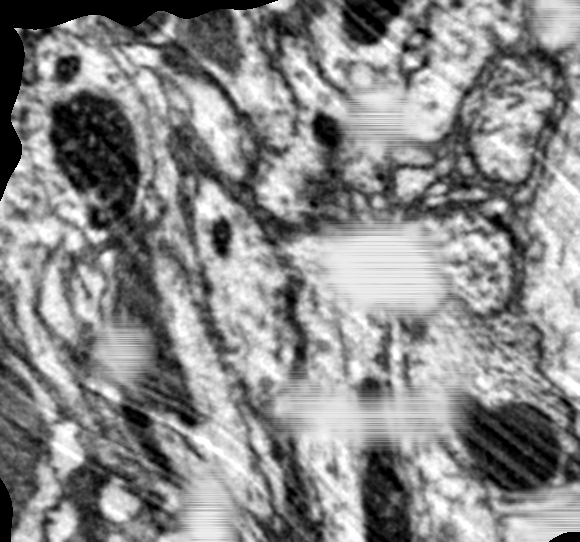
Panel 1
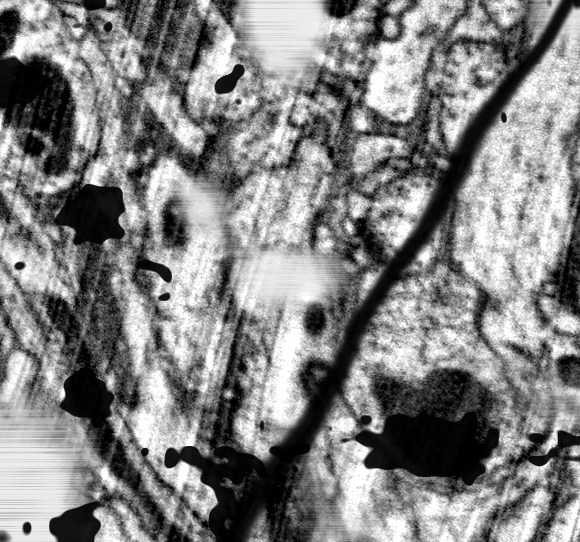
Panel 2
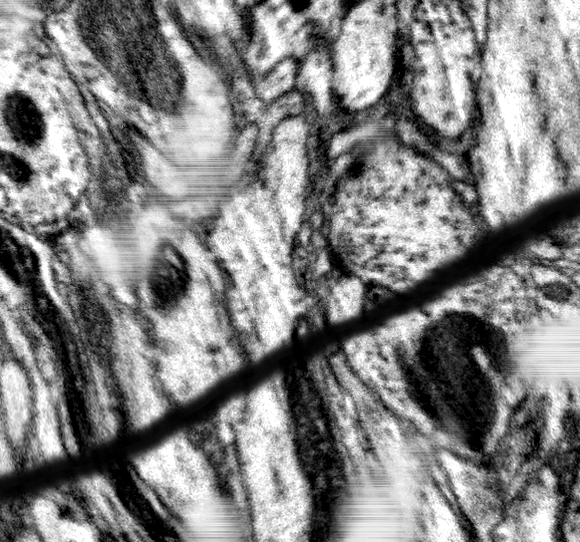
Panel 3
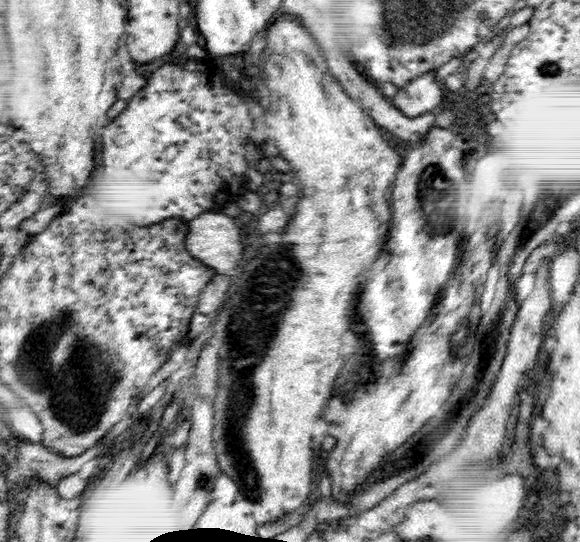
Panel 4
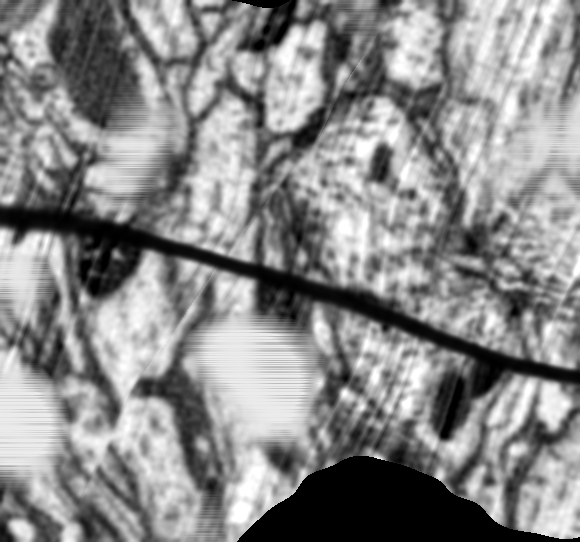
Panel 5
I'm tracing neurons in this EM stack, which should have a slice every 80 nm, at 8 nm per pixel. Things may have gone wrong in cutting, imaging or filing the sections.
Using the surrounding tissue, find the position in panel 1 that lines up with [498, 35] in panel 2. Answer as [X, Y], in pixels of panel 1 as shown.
[541, 49]

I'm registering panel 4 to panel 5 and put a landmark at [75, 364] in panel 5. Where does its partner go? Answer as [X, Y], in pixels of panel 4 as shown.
[463, 298]

